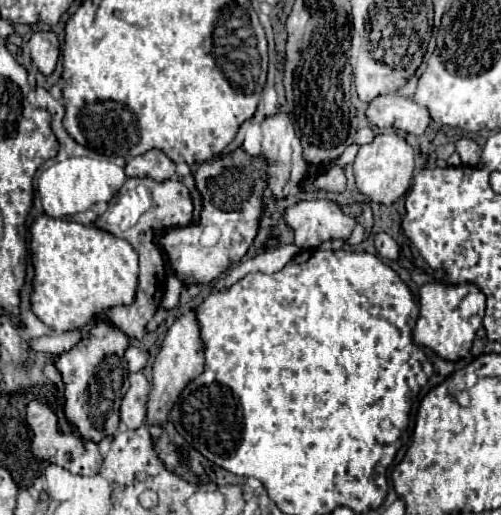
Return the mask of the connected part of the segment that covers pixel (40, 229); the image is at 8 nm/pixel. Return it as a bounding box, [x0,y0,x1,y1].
[30,214,138,332]

